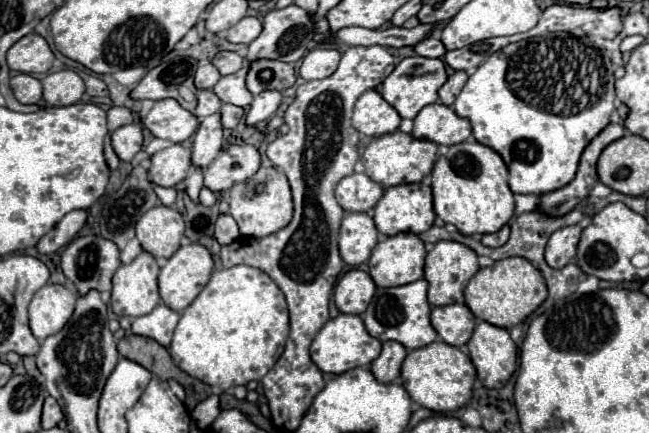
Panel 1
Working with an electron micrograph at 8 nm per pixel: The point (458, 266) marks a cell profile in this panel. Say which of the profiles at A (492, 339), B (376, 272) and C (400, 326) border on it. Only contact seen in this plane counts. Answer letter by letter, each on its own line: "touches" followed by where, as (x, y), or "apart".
A: apart
B: touches (423, 262)
C: touches (427, 292)

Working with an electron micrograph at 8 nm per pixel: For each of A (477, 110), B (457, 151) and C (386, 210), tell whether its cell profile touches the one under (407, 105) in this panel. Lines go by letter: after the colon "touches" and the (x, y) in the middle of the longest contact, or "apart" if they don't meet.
A: apart
B: apart
C: apart

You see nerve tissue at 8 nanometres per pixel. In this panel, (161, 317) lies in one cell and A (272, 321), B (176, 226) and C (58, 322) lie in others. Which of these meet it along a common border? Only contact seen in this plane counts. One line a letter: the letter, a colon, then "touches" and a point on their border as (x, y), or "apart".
A: touches (174, 330)
B: apart
C: apart

